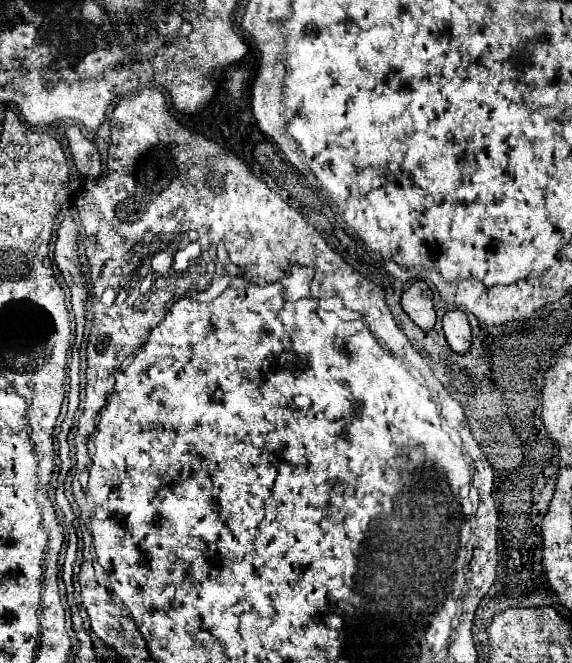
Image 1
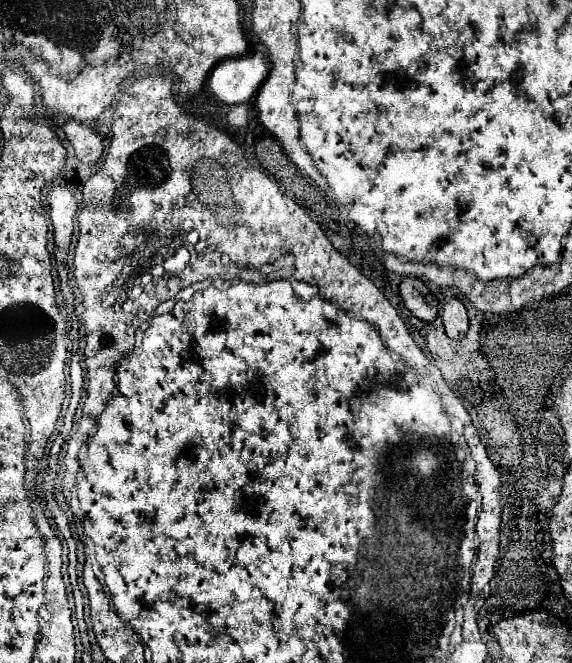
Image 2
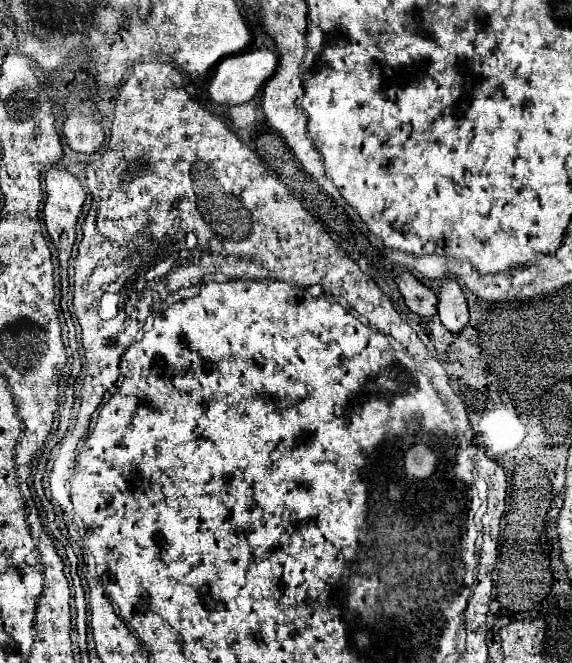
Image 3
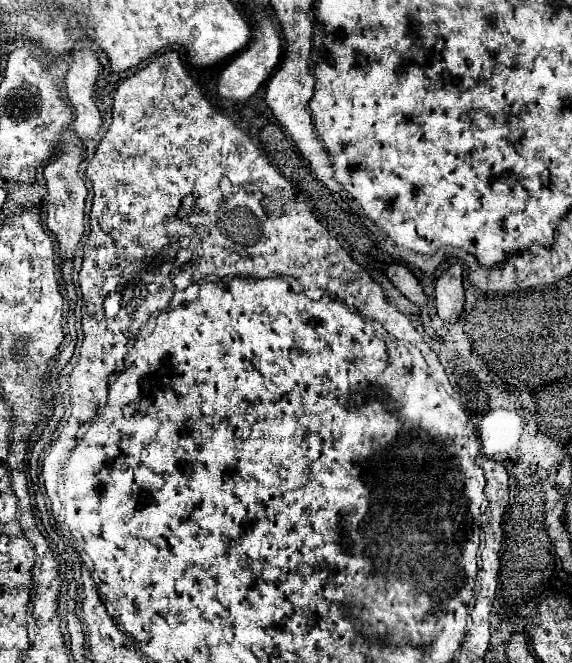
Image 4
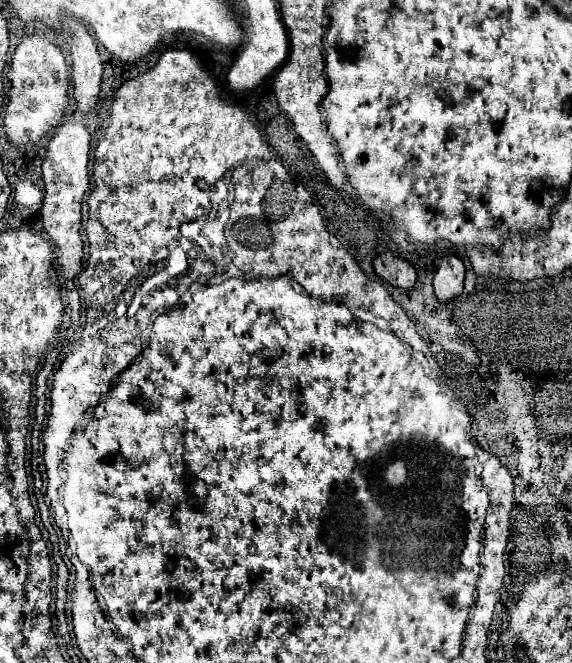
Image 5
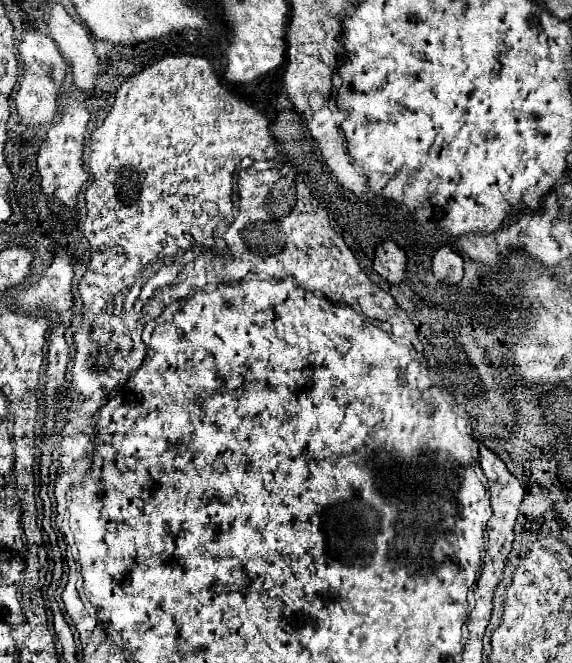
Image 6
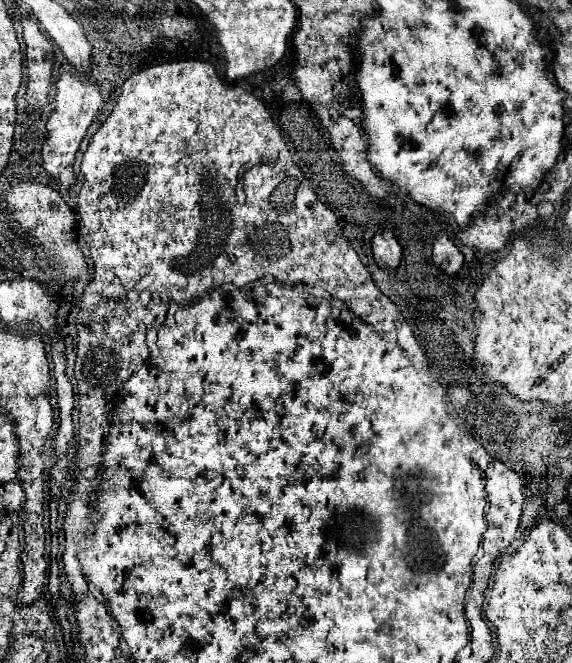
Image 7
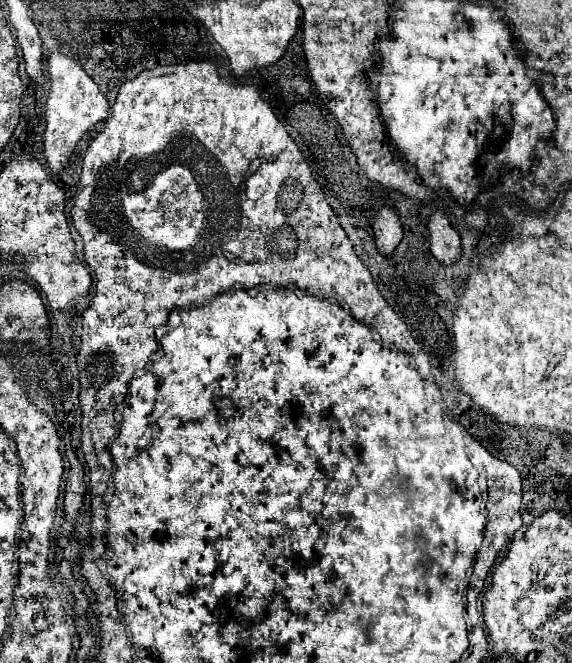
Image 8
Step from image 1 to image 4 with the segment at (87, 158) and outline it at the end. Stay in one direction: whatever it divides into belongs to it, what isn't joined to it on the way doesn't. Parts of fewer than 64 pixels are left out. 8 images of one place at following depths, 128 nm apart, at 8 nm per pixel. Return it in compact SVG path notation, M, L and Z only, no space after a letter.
M84 50L84 52L74 54L72 66L64 80L70 104L74 106L74 114L76 114L72 128L80 142L88 142L96 138L102 130L102 118L92 96L100 68L102 64L96 58L96 54L94 52L88 54Z

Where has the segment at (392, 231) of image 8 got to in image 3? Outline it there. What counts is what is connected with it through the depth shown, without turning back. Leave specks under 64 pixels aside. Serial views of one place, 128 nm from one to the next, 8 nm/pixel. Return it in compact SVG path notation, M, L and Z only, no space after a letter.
M402 272L396 278L398 290L404 296L406 306L418 314L418 316L434 316L436 314L436 306L438 306L438 298L436 294L426 288L422 282L418 282L410 272Z

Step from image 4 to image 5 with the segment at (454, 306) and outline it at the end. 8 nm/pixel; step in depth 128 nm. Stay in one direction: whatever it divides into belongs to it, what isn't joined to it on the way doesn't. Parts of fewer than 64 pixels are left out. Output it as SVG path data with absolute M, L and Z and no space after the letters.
M458 256L442 258L438 272L434 276L434 292L442 304L448 304L462 294L464 286L464 264Z

